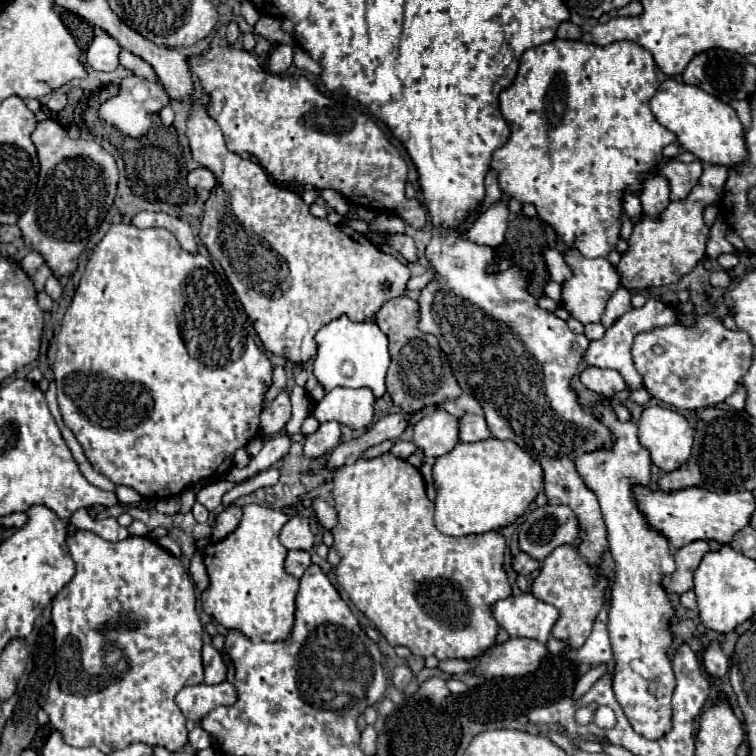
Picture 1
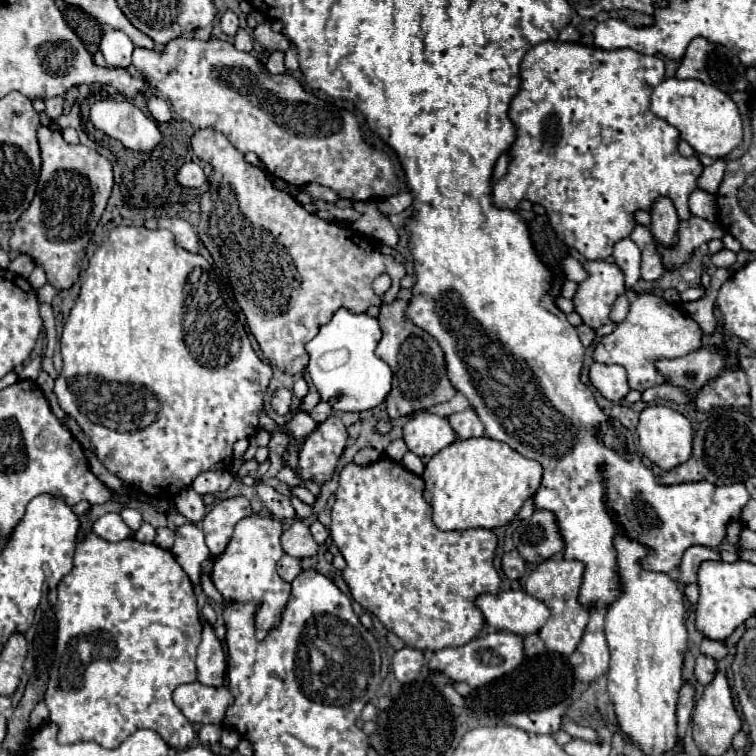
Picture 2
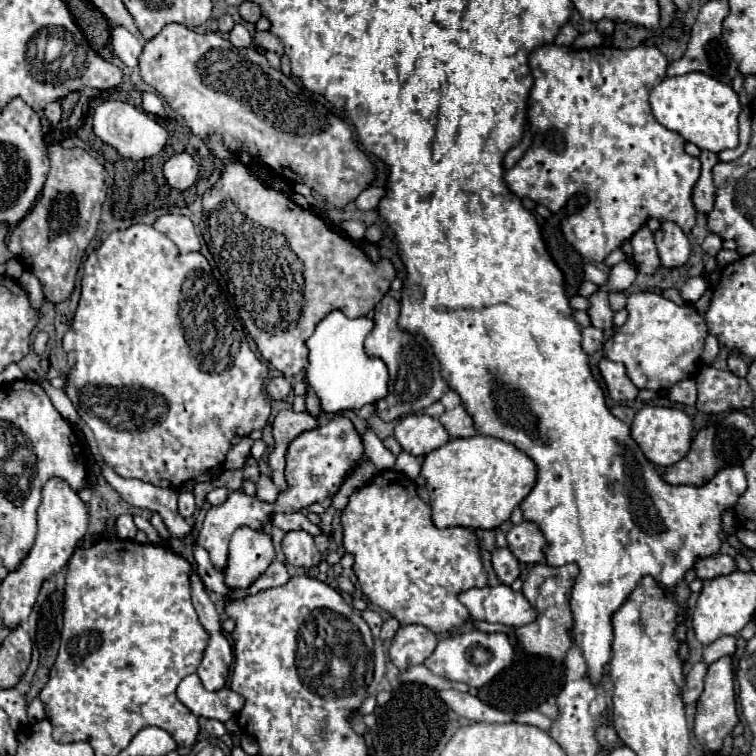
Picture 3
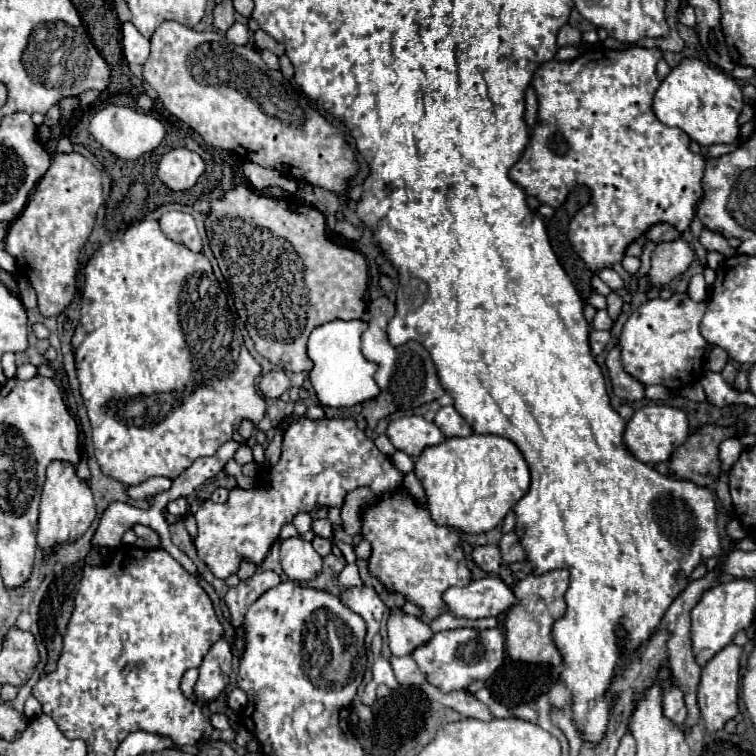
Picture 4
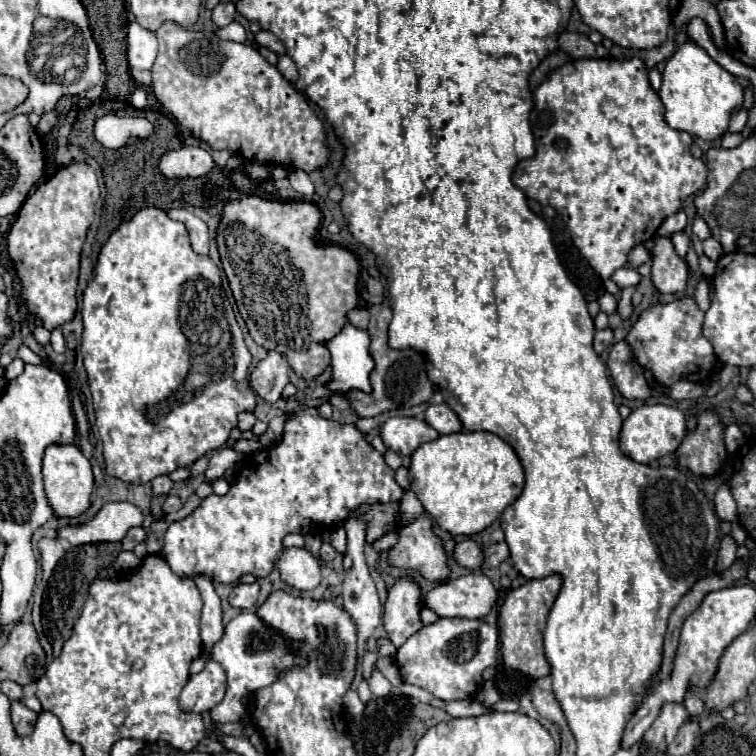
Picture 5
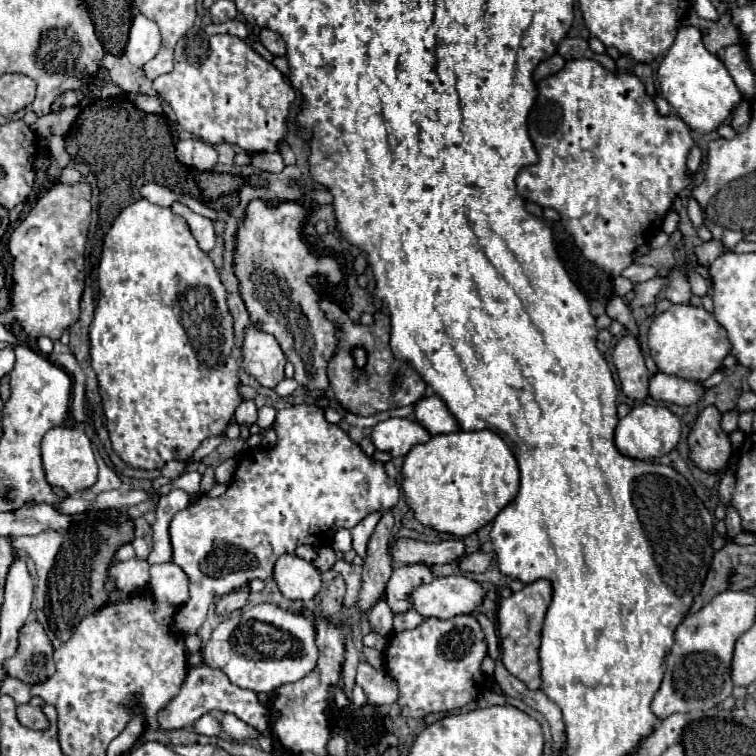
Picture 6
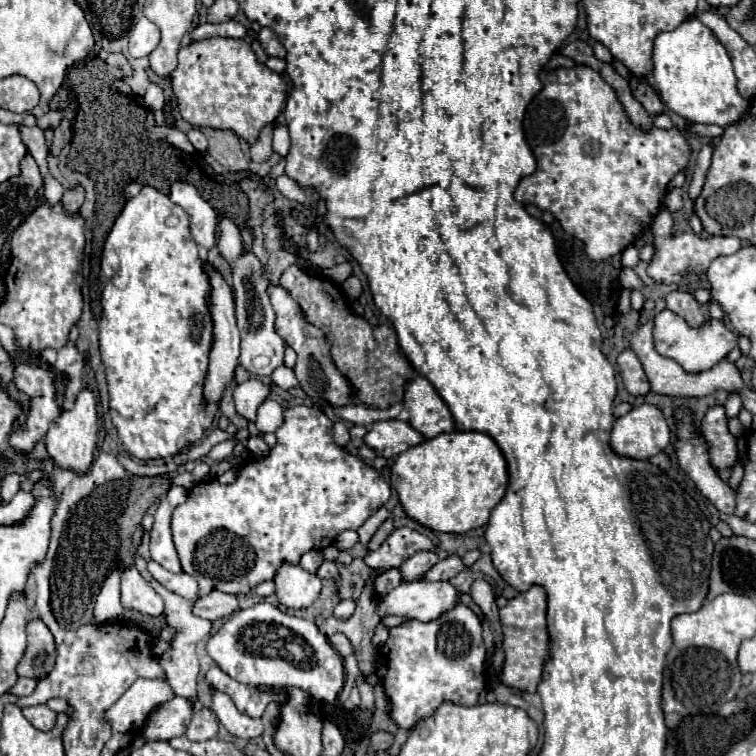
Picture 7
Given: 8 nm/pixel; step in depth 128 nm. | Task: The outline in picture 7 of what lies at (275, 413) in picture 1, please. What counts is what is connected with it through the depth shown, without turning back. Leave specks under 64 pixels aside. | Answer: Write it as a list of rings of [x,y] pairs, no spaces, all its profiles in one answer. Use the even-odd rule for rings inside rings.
[[[228,218],[220,220],[222,224],[222,240],[218,240],[220,254],[234,266],[232,268],[232,288],[236,302],[236,322],[240,330],[240,366],[246,368],[254,376],[270,376],[276,368],[282,366],[284,358],[284,340],[274,332],[274,310],[266,296],[266,288],[270,286],[268,272],[260,264],[254,254],[242,252],[240,232]]]

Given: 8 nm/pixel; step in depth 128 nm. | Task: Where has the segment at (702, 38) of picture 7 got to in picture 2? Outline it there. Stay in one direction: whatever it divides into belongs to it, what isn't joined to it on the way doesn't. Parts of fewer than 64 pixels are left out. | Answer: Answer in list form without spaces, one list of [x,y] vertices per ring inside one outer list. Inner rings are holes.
[[[664,78],[652,92],[650,110],[674,126],[680,138],[686,140],[696,154],[724,158],[742,142],[742,120],[736,104],[728,94],[710,84],[700,84],[700,80]]]

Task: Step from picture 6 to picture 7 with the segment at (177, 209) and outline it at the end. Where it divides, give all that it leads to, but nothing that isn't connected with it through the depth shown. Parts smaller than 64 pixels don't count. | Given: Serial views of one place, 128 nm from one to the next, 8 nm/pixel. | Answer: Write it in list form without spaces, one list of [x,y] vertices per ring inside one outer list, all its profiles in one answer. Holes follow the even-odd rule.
[[[174,182],[170,188],[170,200],[184,208],[190,218],[192,238],[204,250],[216,246],[216,212],[212,206],[198,194],[198,190],[188,182]]]

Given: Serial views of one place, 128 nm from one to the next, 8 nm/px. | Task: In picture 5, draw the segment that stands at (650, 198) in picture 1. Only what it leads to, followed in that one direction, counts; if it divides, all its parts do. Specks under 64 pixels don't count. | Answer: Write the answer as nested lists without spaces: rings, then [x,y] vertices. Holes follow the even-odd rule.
[[[658,238],[652,250],[652,282],[658,292],[674,294],[686,288],[688,264],[680,258],[670,238]]]

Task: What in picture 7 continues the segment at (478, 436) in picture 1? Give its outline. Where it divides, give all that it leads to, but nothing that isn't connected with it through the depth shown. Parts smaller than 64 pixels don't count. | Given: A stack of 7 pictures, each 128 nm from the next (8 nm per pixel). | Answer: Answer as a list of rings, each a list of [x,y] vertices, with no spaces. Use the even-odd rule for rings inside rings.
[[[418,376],[408,384],[404,408],[410,412],[412,428],[416,428],[424,438],[434,438],[442,432],[454,430],[454,418],[448,406],[424,376]]]

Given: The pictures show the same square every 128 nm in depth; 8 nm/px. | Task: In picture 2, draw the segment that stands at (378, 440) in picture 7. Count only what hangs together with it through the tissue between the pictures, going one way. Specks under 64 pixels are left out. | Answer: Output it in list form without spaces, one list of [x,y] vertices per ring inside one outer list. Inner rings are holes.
[[[418,412],[404,426],[404,442],[408,444],[410,452],[420,458],[432,458],[454,440],[456,432],[450,426],[448,418],[430,412]]]

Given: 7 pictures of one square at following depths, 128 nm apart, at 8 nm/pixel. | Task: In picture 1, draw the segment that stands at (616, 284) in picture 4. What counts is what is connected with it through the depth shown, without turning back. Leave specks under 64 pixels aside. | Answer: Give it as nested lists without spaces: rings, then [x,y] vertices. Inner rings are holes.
[[[542,248],[540,250],[542,258],[544,258],[544,264],[548,268],[548,276],[550,280],[554,282],[564,282],[568,276],[570,276],[570,270],[562,258],[562,254],[558,250],[550,250],[550,248]]]

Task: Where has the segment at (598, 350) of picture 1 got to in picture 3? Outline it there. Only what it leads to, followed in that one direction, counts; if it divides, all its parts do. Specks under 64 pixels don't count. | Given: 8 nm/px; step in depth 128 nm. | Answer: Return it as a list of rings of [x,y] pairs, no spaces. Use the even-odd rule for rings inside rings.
[[[708,290],[694,306],[678,306],[654,292],[634,292],[628,296],[628,320],[618,330],[616,338],[606,340],[604,356],[620,362],[628,370],[632,384],[642,390],[668,390],[676,382],[690,378],[698,370],[698,360],[708,334],[702,312],[708,308],[712,292]],[[692,366],[692,372],[690,372]]]

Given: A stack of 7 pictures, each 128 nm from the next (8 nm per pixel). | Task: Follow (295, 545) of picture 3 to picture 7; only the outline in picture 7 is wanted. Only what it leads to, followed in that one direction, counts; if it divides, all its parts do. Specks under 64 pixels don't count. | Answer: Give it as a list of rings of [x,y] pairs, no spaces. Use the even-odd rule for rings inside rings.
[[[284,562],[276,576],[276,596],[280,600],[280,604],[284,604],[286,608],[308,608],[322,590],[322,582],[316,574],[306,572],[302,566],[298,564],[288,564]]]

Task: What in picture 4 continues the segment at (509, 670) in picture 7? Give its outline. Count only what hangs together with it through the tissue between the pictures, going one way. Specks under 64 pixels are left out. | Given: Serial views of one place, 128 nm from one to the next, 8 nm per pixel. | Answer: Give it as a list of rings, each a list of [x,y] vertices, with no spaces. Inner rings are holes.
[[[552,570],[546,574],[528,574],[514,586],[514,594],[520,600],[518,606],[510,608],[506,616],[506,650],[514,660],[536,662],[536,664],[562,664],[562,654],[552,640],[552,626],[566,614],[564,594],[568,590],[570,572]]]

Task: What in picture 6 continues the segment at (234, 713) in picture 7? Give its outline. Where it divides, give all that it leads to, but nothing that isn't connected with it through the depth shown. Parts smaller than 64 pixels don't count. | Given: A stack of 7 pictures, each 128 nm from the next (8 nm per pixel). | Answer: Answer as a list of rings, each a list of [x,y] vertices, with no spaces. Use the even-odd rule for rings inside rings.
[[[224,714],[224,720],[222,720],[222,728],[224,732],[234,738],[234,740],[244,740],[244,738],[258,738],[260,732],[256,732],[252,726],[244,724],[240,718],[232,716],[232,714]]]

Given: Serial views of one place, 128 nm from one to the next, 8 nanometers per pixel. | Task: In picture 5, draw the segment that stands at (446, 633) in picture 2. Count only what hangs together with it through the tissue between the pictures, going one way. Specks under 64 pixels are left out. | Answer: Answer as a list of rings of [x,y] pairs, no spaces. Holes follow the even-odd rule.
[[[422,514],[418,518],[414,518],[410,524],[398,526],[398,542],[390,548],[388,552],[388,562],[394,568],[404,568],[404,570],[414,570],[420,576],[424,576],[428,582],[438,584],[438,582],[446,582],[450,578],[450,562],[448,562],[448,554],[444,550],[444,542],[442,538],[434,532],[432,528],[432,518],[430,514]]]

